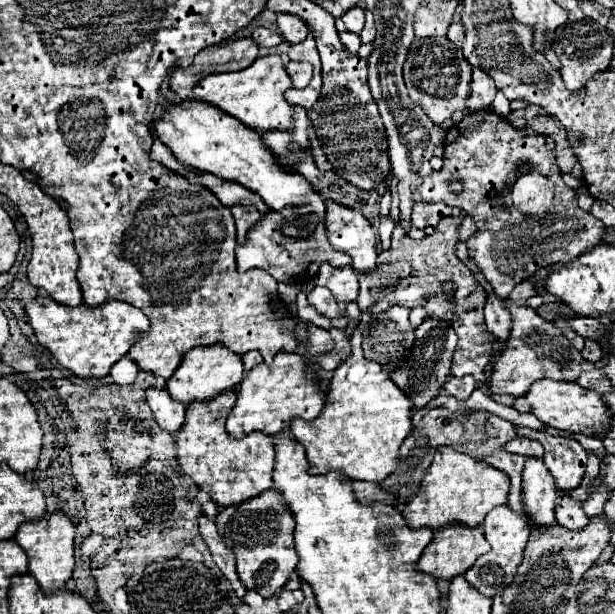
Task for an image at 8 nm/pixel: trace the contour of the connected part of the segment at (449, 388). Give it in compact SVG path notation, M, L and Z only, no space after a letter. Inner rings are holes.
M450 376L444 384L444 390L448 394L452 394L456 400L466 400L470 398L472 390L476 388L476 382L474 382L474 376L462 376L462 378L456 378L456 376Z

